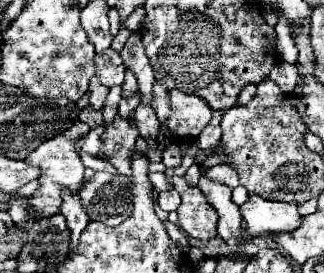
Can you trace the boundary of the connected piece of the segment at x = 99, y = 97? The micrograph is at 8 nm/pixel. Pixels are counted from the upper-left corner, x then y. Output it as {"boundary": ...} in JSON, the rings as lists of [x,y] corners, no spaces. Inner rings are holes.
{"boundary":[[[94,77],[94,79],[90,81],[88,91],[90,91],[90,105],[92,105],[94,109],[98,109],[98,111],[100,111],[100,109],[104,107],[106,97],[108,97],[108,89],[100,83],[100,79],[98,79],[98,77]]]}

